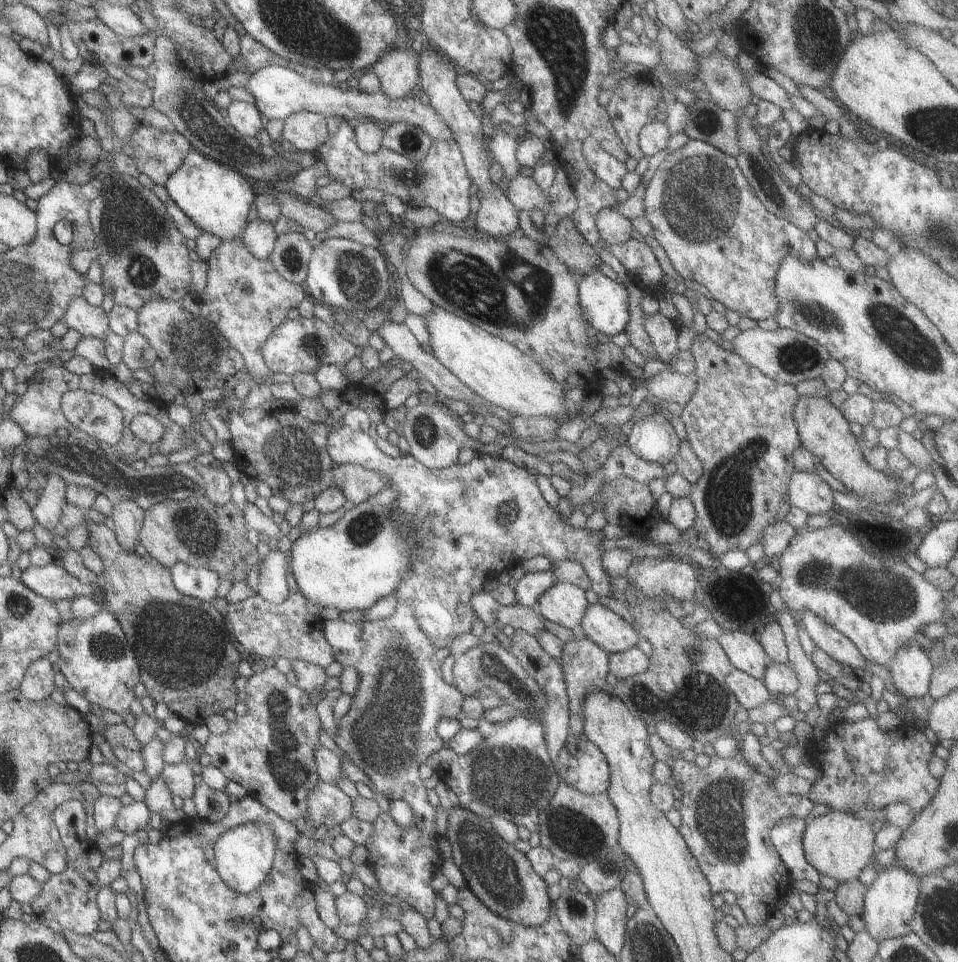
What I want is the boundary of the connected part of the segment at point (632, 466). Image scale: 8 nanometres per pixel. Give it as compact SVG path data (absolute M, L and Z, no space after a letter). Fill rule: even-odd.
M626 444L613 447L602 464L602 471L605 483L618 476L640 483L648 483L652 478L665 478L662 465L635 456Z

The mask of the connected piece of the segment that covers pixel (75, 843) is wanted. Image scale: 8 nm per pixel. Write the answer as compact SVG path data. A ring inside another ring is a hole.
M69 799L53 809L51 818L55 828L56 840L65 849L67 864L58 873L49 875L42 882L41 890L28 904L32 908L32 916L39 923L53 932L73 931L81 936L90 936L96 930L96 922L101 912L96 905L96 894L100 886L96 879L95 869L102 861L97 846L85 834L86 814L81 801Z

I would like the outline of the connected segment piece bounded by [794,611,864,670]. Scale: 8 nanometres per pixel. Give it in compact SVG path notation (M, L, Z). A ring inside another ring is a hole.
M801 611L794 614L795 620L801 620L807 636L813 641L815 647L835 659L840 665L847 664L851 669L864 668L864 658L856 649L856 646L834 628L825 624L809 611Z

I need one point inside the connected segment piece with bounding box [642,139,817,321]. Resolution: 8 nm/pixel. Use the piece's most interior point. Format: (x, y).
(714, 231)

